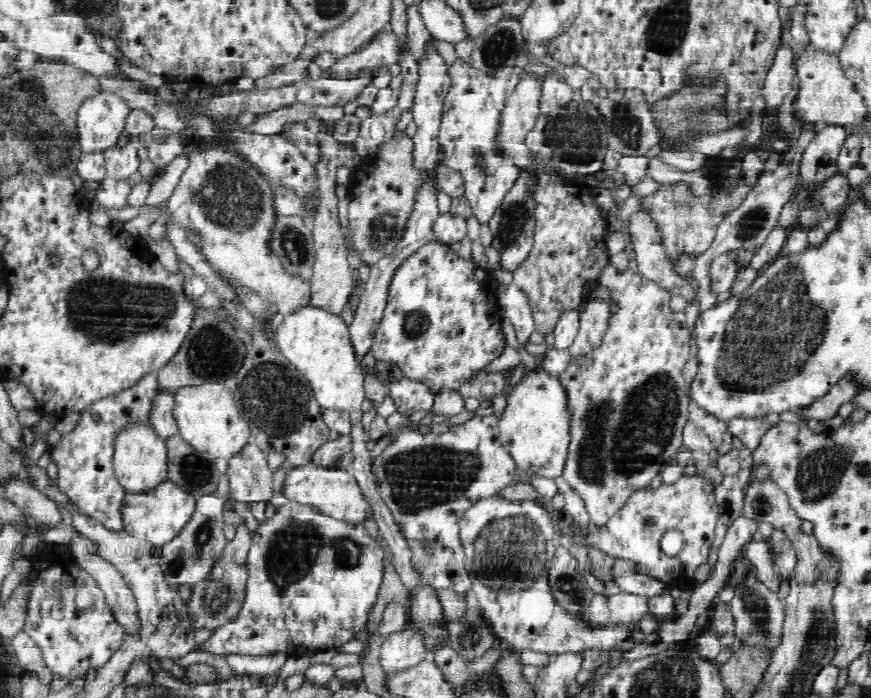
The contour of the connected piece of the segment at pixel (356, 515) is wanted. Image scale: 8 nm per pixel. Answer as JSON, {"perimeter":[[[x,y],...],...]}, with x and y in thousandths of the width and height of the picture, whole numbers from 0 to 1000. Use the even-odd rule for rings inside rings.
{"perimeter":[[[357,662],[351,668],[338,670],[328,679],[326,711],[331,716],[362,728],[369,732],[370,738],[401,748],[405,754],[417,754],[416,751],[420,751],[425,742],[428,742],[425,718],[418,712],[416,698],[411,693],[408,682],[394,670],[363,668]]]}

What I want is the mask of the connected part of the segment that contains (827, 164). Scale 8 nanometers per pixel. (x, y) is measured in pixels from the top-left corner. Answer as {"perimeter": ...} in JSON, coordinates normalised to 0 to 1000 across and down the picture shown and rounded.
{"perimeter":[[[949,179],[940,189],[937,189],[931,202],[925,208],[920,226],[918,259],[928,264],[937,264],[964,246],[960,238],[961,226],[974,193],[975,191],[971,189],[969,182],[962,179]]]}

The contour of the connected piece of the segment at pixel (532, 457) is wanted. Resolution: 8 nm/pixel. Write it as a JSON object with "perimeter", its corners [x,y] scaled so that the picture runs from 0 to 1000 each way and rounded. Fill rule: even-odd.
{"perimeter":[[[617,527],[606,533],[584,560],[582,582],[573,599],[573,628],[597,676],[606,682],[638,688],[641,682],[645,682],[652,660],[656,636],[654,600],[651,562],[643,552],[642,539]]]}

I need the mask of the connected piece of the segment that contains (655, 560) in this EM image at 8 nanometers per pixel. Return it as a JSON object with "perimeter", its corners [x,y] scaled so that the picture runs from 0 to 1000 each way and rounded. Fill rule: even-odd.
{"perimeter":[[[801,676],[785,681],[774,692],[760,691],[751,702],[743,698],[728,705],[684,765],[675,765],[675,775],[703,799],[728,805],[735,822],[750,825],[766,844],[785,845],[796,838],[800,814],[814,804],[825,742],[822,695],[808,685],[808,676]],[[767,759],[781,759],[785,765],[785,782],[774,797],[762,794],[758,785],[758,774]]]}

